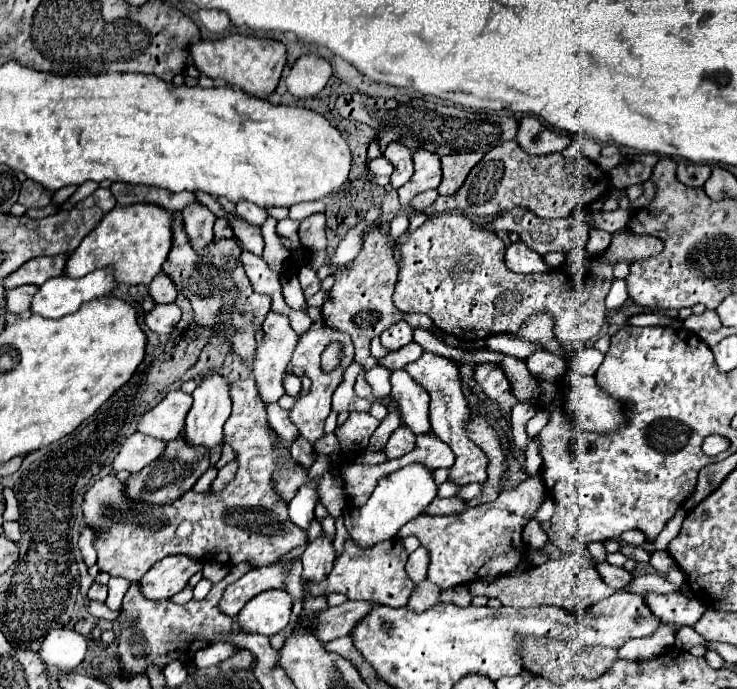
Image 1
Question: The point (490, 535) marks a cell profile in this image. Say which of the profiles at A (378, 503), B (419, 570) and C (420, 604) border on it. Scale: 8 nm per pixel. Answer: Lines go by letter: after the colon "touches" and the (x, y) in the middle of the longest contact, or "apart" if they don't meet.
A: touches (409, 521)
B: touches (428, 559)
C: touches (434, 584)

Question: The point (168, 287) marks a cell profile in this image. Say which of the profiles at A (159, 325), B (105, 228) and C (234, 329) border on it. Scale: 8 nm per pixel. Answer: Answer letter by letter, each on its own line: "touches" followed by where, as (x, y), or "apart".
A: touches (164, 303)
B: touches (153, 278)
C: touches (172, 280)

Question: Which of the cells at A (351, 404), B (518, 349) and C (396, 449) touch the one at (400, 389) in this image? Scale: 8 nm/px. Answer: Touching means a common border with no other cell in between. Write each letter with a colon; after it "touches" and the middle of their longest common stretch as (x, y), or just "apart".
A: apart
B: apart
C: touches (410, 429)

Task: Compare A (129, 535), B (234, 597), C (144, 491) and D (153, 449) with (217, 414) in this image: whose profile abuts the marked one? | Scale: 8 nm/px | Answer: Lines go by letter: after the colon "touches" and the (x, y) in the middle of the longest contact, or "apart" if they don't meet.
A: touches (229, 414)
B: apart
C: touches (193, 447)
D: apart

